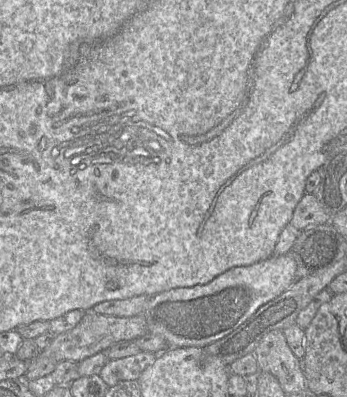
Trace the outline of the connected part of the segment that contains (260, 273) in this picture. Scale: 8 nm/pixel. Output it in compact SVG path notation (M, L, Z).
M291 252L249 266L233 267L207 284L179 287L150 298L143 315L148 331L163 337L169 348L201 347L230 334L262 305L286 291L296 280L296 261Z

